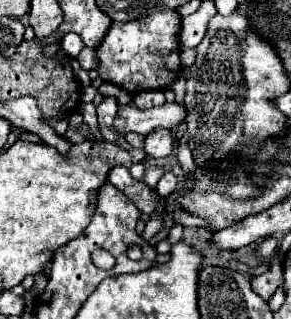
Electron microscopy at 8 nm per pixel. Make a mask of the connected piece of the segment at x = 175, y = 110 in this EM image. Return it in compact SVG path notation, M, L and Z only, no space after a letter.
M165 102L163 106L155 106L149 110L139 110L135 106L125 106L117 112L115 128L119 132L137 132L137 134L151 134L153 130L167 128L175 130L187 120L187 108L177 102Z

